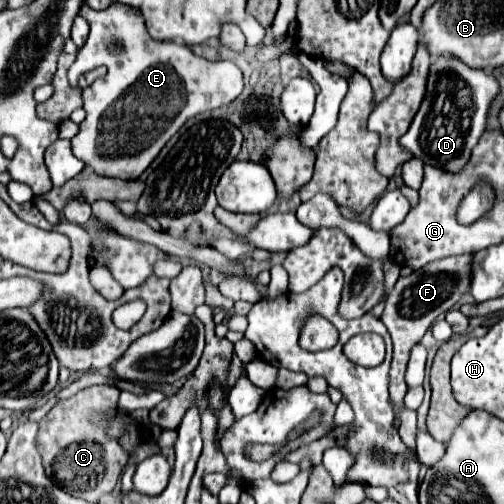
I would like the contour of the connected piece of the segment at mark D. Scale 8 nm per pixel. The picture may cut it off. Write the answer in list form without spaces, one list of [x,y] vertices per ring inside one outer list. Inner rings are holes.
[[[435,56],[429,76],[427,92],[417,110],[407,134],[399,140],[423,164],[431,164],[445,172],[457,174],[471,160],[471,150],[487,132],[487,118],[493,100],[499,94],[499,82],[485,68],[471,68],[455,56]]]

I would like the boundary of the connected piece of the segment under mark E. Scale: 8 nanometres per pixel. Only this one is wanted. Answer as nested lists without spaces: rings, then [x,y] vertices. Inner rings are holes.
[[[111,4],[105,10],[94,10],[83,5],[79,14],[89,22],[91,32],[69,68],[69,84],[77,88],[79,76],[97,66],[107,66],[107,74],[81,90],[87,116],[79,124],[79,134],[71,140],[71,146],[73,154],[99,176],[137,180],[189,118],[231,104],[243,90],[243,72],[237,64],[225,60],[209,62],[183,44],[155,42],[147,34],[139,10],[131,6]],[[113,40],[123,42],[123,54],[113,56],[107,52],[107,44]],[[133,126],[137,130],[127,130]]]

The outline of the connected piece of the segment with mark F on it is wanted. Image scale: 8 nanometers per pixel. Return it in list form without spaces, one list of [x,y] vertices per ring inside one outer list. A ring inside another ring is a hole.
[[[471,256],[445,258],[439,262],[429,262],[427,266],[415,270],[411,276],[399,278],[395,288],[385,298],[385,310],[381,314],[381,322],[387,326],[391,340],[393,340],[393,360],[391,360],[391,372],[389,372],[389,404],[393,408],[397,408],[399,436],[411,448],[415,448],[417,412],[405,408],[405,404],[403,404],[405,394],[399,394],[401,378],[405,382],[405,368],[407,368],[407,360],[409,360],[409,350],[413,344],[417,344],[423,338],[423,334],[435,322],[435,318],[449,312],[457,304],[461,294],[465,294],[469,290],[469,278],[471,278]]]

